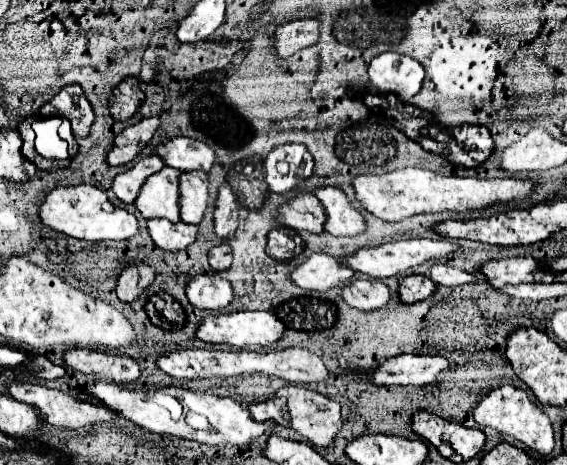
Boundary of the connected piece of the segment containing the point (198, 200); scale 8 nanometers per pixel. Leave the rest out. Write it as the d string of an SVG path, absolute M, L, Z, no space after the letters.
M189 171L181 173L179 181L181 181L179 185L181 221L199 225L209 199L209 175L203 171Z

